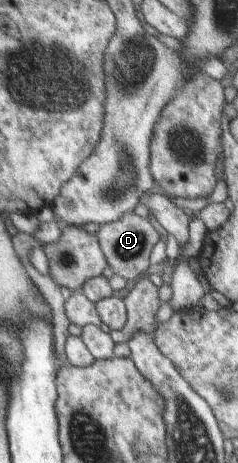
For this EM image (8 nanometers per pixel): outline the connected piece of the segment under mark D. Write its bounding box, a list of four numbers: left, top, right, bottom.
[95,213,157,280]

